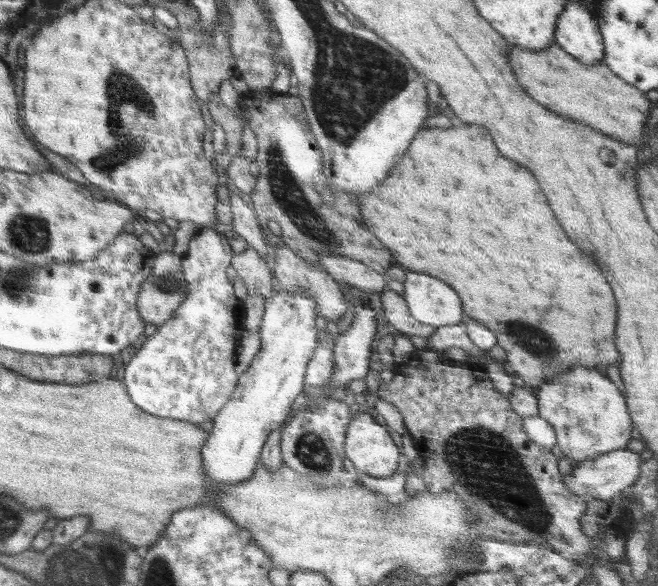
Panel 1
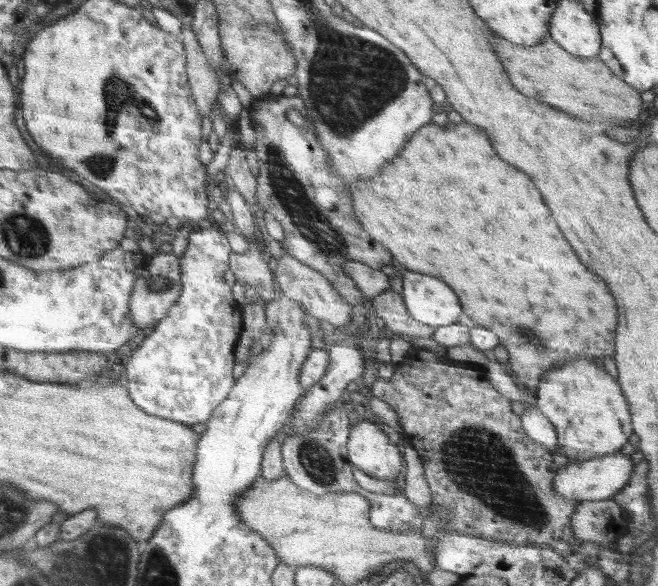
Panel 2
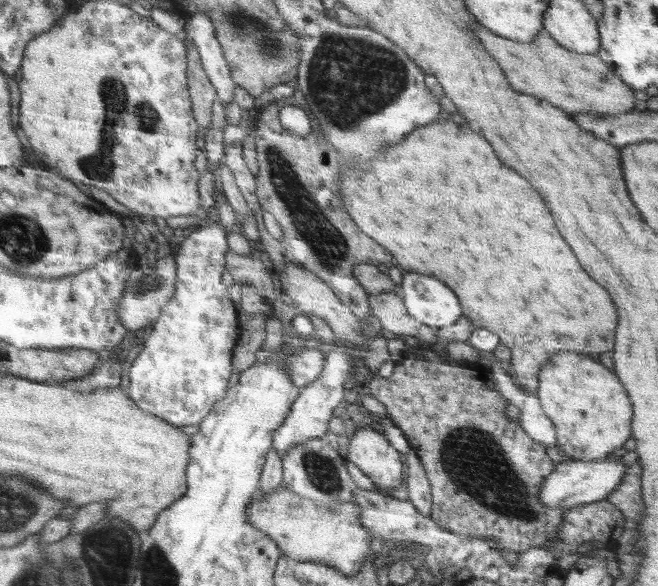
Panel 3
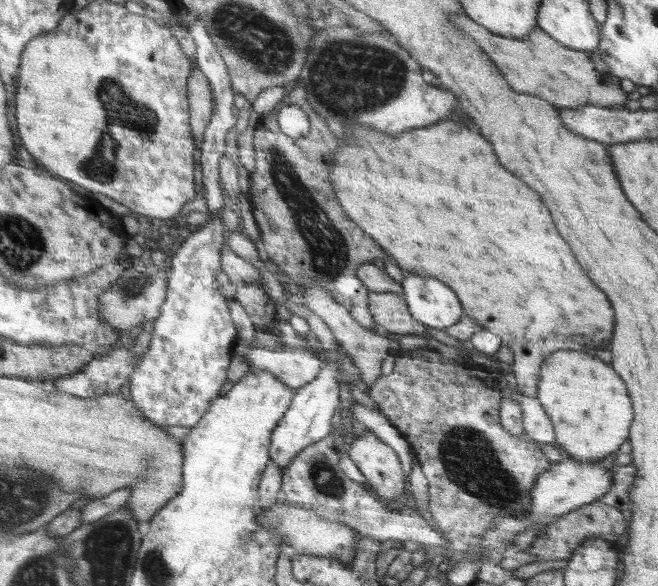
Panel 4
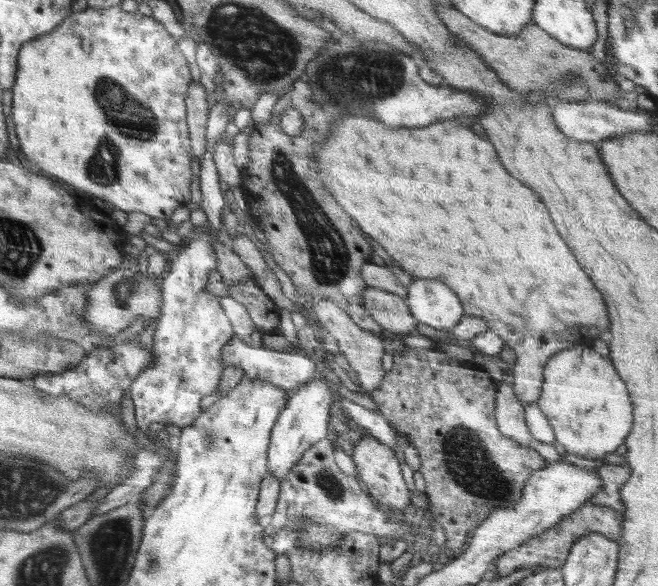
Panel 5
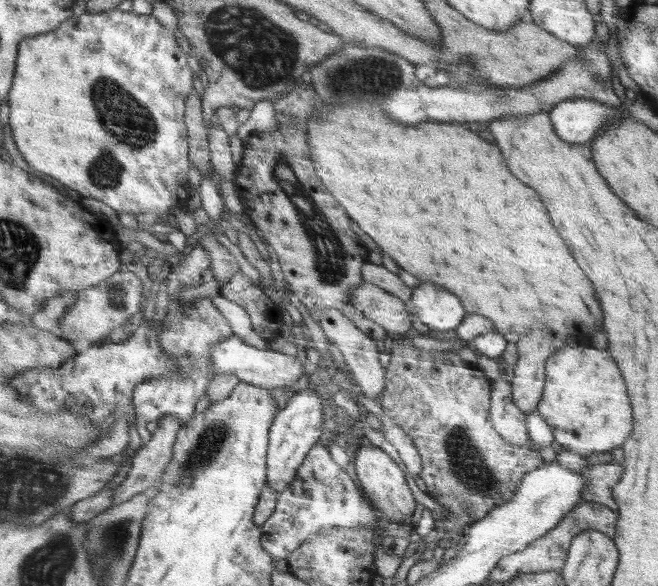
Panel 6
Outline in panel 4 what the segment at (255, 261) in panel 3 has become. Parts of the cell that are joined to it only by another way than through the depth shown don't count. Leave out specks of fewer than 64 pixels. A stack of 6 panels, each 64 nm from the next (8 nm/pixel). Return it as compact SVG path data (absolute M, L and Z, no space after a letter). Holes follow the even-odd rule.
M228 247L222 248L220 268L228 275L231 284L239 289L246 284L259 284L262 282L256 265L244 260Z

